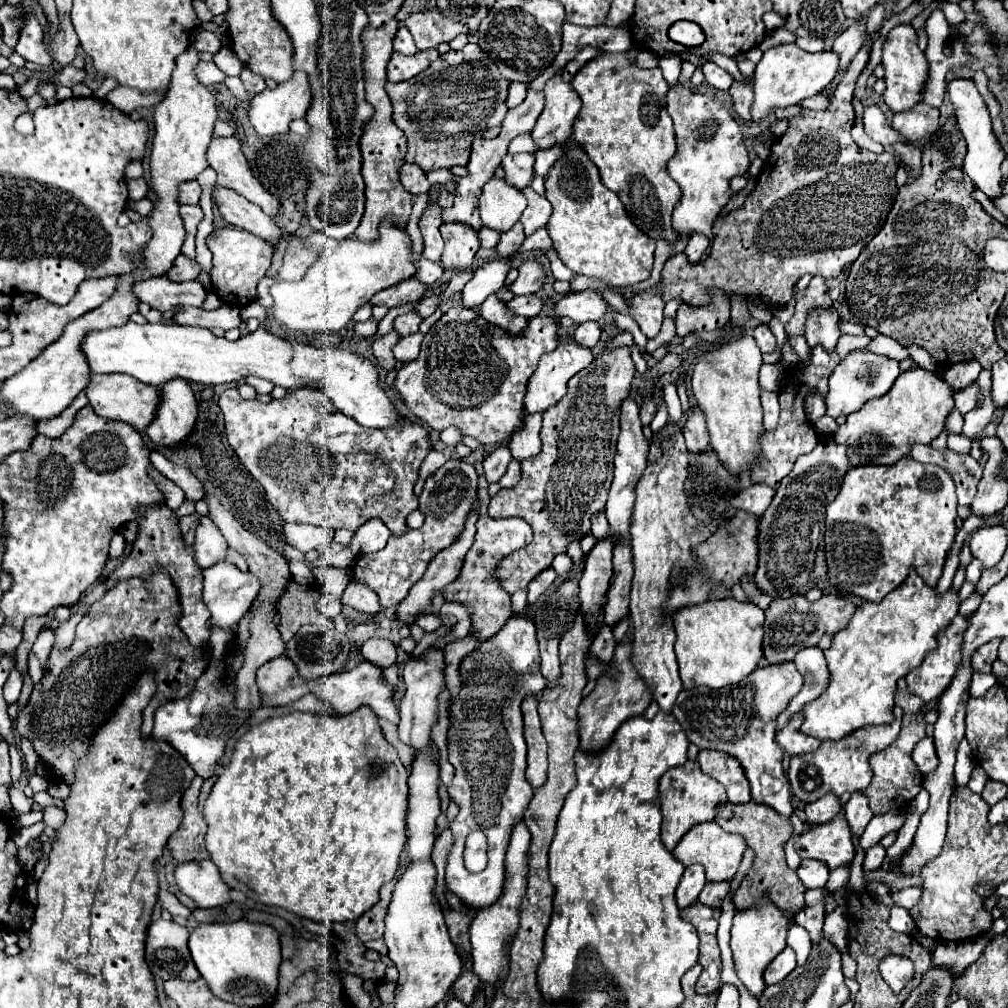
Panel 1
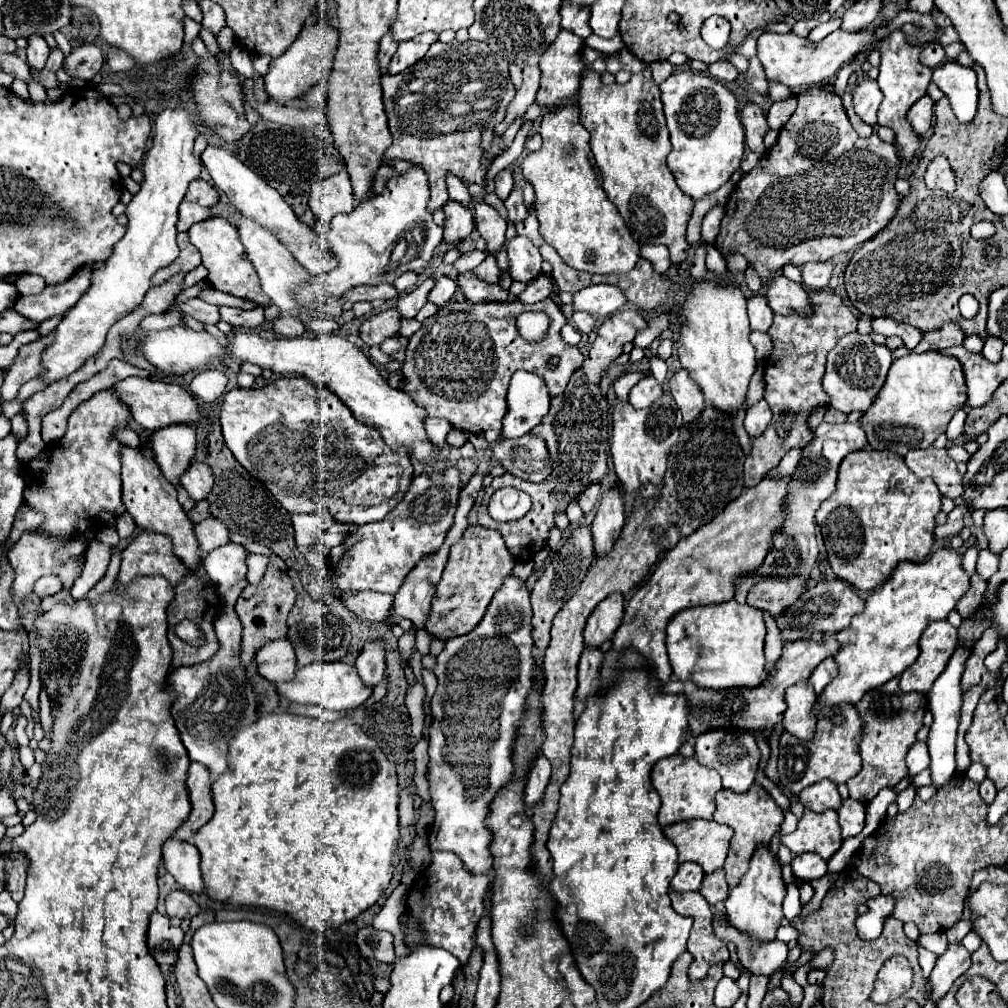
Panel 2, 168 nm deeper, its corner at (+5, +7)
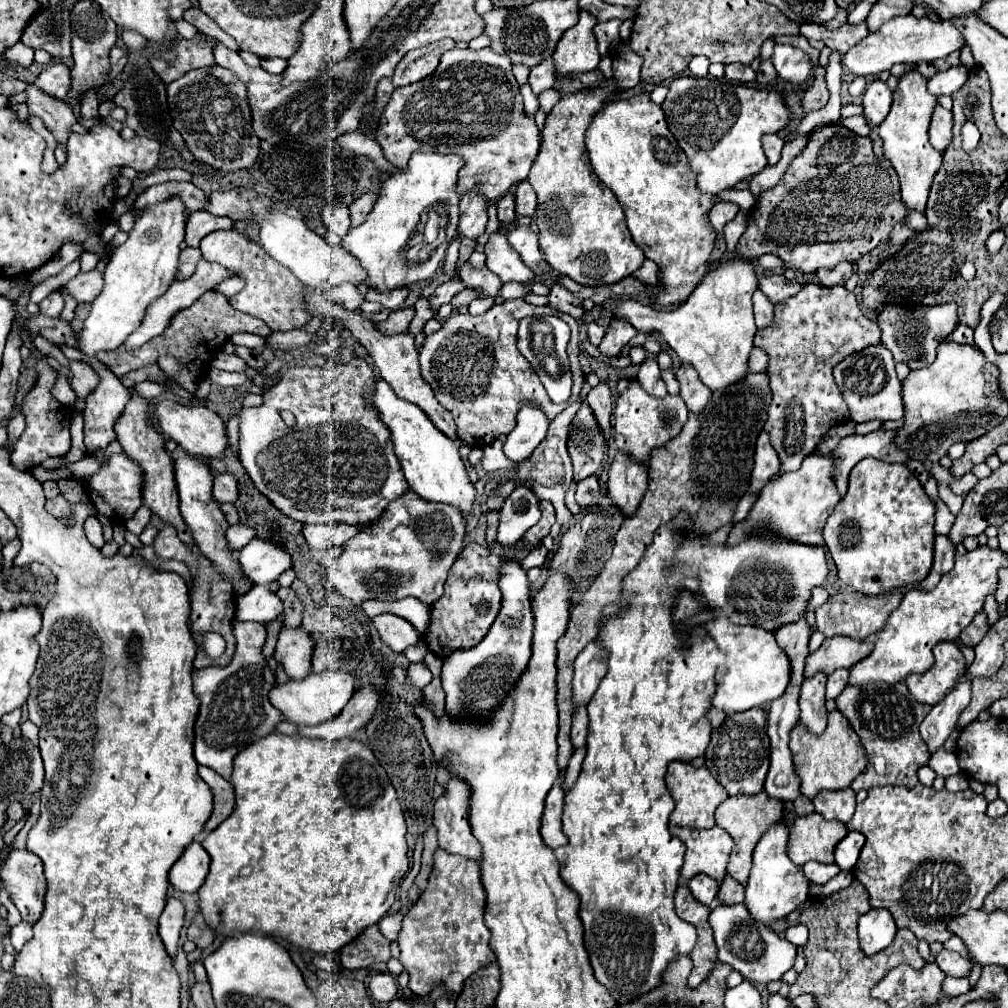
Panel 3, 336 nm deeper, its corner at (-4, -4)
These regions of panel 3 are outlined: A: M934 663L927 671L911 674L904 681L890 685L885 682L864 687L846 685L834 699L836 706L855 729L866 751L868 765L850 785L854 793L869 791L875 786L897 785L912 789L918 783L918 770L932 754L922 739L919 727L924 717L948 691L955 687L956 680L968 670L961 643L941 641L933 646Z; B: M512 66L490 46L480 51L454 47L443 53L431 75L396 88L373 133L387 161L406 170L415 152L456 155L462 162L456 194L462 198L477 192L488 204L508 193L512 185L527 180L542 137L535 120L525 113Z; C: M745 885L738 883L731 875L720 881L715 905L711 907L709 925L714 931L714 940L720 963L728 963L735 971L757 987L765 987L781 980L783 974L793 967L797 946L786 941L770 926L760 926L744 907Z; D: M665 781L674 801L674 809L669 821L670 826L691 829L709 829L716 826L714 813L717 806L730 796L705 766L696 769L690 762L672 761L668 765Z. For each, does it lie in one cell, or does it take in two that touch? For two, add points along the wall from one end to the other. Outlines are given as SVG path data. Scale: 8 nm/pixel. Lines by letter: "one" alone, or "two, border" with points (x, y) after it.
A: two, border (904, 681), (908, 692), (918, 702), (931, 706)
B: one
C: two, border (715, 903), (729, 904), (743, 903)
D: one

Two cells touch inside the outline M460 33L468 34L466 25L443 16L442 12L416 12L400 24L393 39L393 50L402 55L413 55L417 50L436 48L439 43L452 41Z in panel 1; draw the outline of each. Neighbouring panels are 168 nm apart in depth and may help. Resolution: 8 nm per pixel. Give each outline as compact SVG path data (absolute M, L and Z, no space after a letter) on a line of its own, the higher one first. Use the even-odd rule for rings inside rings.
M437 10L408 15L404 25L413 35L415 45L420 51L436 48L439 43L444 43L444 41L452 41L460 33L468 34L466 25L443 16L442 12Z
M400 24L392 44L393 50L398 51L402 55L413 55L418 50L413 40L413 35L411 35L404 24Z

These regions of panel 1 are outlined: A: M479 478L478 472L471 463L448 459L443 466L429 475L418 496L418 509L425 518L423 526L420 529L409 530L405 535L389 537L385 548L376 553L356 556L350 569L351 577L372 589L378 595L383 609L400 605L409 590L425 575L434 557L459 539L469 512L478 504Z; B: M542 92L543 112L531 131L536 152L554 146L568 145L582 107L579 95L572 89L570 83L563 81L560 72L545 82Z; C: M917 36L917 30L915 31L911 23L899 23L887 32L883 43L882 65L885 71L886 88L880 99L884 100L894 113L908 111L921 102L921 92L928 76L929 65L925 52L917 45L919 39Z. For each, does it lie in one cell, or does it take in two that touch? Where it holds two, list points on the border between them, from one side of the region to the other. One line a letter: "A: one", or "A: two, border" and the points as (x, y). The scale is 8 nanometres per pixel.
A: one
B: one
C: one

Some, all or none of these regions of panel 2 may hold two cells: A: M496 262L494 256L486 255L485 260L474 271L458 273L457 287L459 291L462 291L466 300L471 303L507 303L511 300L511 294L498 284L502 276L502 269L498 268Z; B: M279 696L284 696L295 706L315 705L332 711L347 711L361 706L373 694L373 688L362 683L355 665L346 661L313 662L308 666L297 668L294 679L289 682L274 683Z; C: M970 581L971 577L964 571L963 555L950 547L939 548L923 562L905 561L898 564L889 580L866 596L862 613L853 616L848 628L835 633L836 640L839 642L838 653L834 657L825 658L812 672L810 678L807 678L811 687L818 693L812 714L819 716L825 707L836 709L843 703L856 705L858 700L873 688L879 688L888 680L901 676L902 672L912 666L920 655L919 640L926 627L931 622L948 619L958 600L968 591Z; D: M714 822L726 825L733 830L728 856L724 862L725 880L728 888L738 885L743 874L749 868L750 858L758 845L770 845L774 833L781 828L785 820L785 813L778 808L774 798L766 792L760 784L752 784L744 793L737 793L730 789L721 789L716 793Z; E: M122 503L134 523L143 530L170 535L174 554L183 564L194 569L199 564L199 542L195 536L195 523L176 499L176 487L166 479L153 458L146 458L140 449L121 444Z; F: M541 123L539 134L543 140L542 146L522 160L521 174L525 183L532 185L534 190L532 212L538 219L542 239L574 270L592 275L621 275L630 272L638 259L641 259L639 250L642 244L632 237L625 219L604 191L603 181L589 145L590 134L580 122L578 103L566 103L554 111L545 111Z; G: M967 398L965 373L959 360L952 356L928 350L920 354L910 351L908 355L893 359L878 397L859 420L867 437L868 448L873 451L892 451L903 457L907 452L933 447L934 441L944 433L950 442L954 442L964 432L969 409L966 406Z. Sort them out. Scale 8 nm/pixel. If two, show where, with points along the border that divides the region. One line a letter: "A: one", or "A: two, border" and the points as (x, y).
A: two, border (472, 271), (485, 281), (497, 283)
B: one
C: two, border (834, 657), (838, 669), (837, 674), (818, 694)
D: one
E: one
F: one
G: two, border (965, 406), (951, 418), (945, 432)

